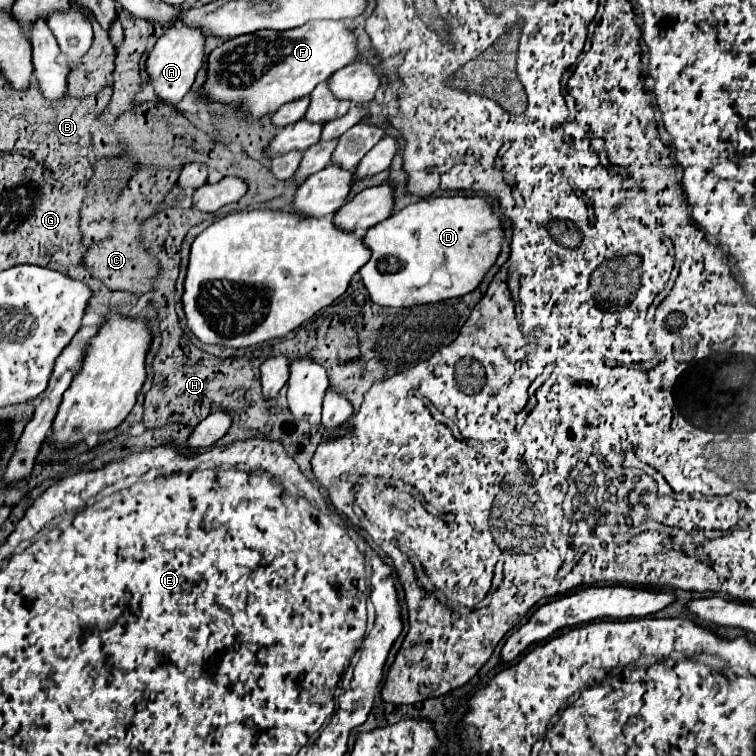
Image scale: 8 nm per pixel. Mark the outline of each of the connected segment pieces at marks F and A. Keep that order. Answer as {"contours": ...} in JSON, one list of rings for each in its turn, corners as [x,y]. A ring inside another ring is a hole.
{"contours":[[[[313,20],[305,26],[275,32],[259,30],[227,40],[209,54],[207,82],[203,96],[241,106],[243,114],[257,120],[277,112],[285,102],[309,96],[313,88],[357,58],[357,36],[345,20]]],[[[177,22],[165,30],[165,34],[157,40],[157,44],[147,60],[147,72],[149,72],[157,98],[161,98],[167,104],[177,104],[189,92],[189,88],[193,86],[195,76],[201,70],[203,60],[205,60],[203,44],[205,44],[205,34],[195,26]]]]}

